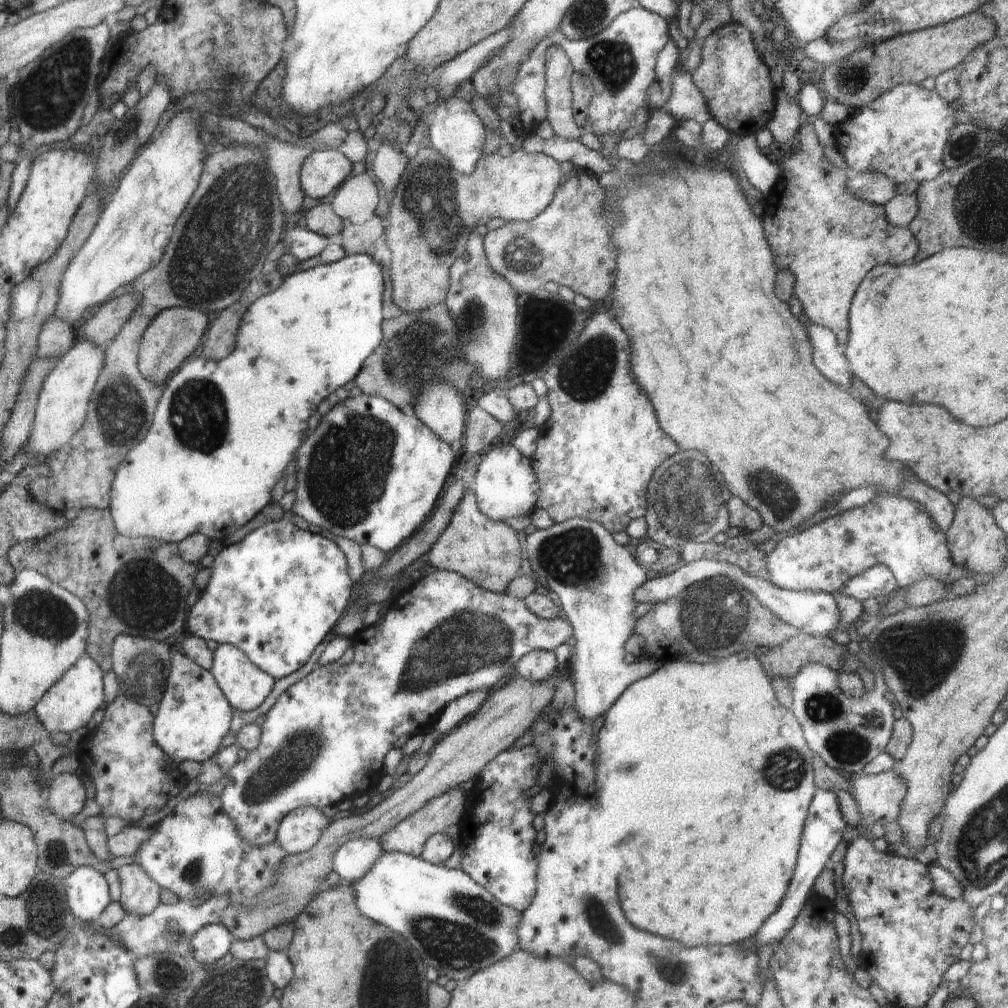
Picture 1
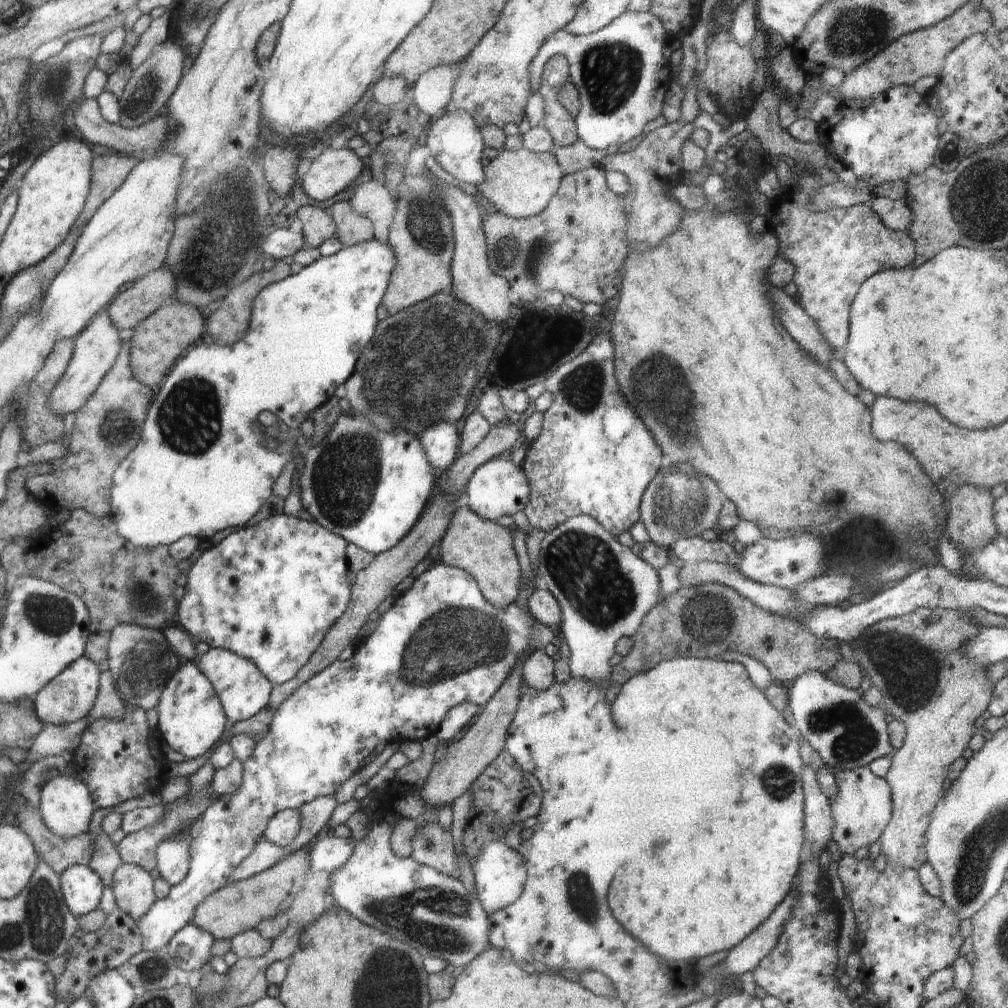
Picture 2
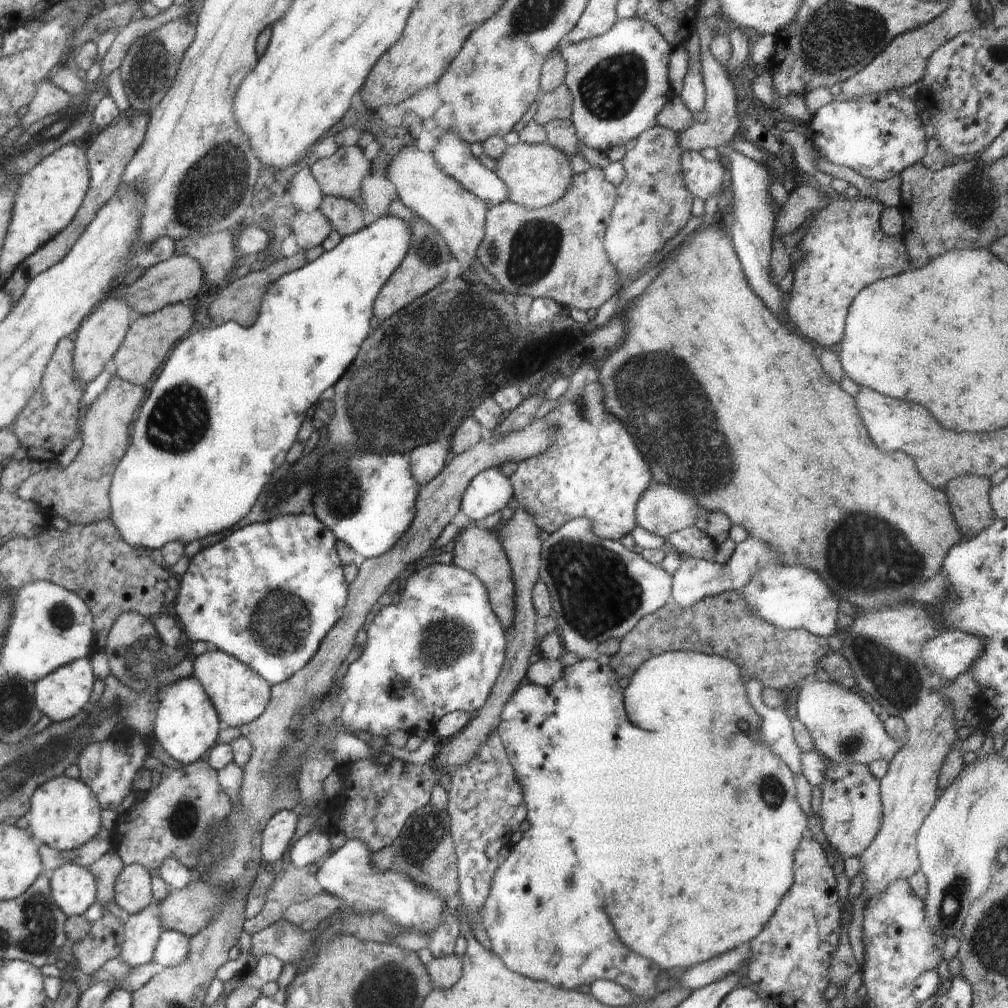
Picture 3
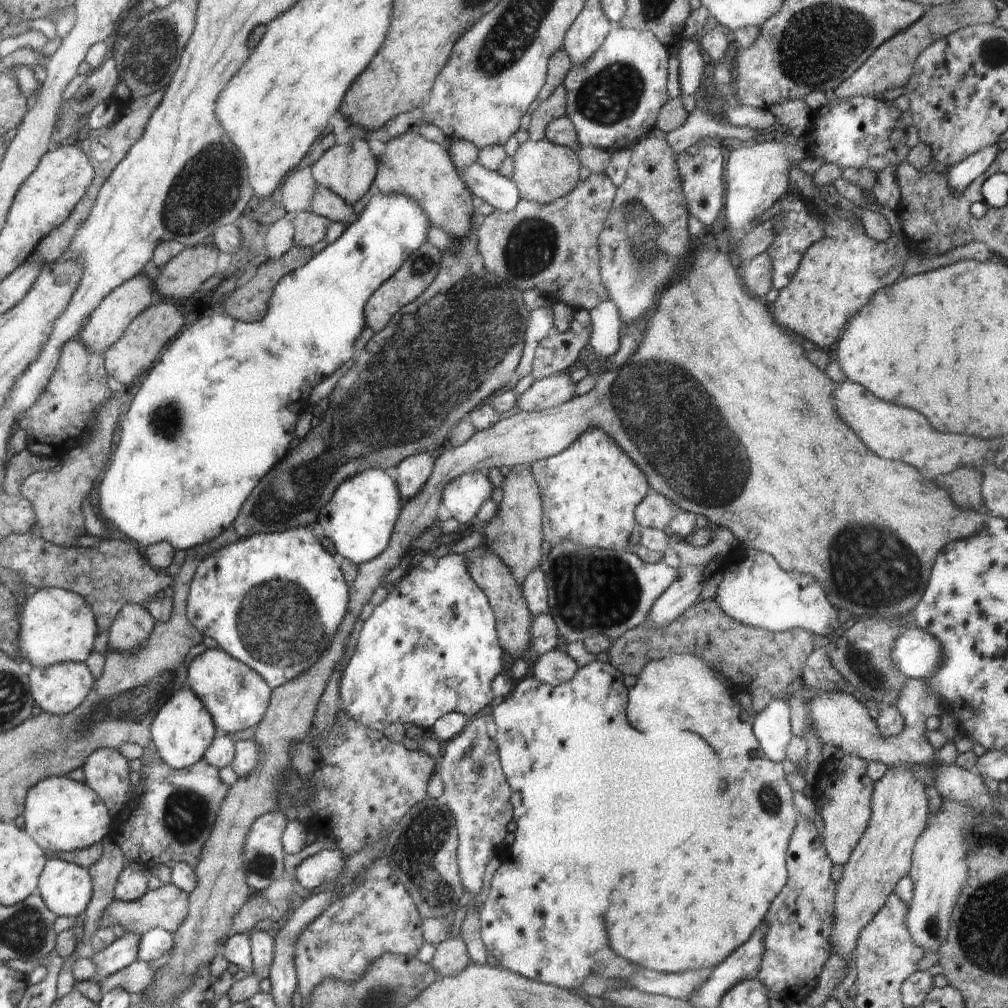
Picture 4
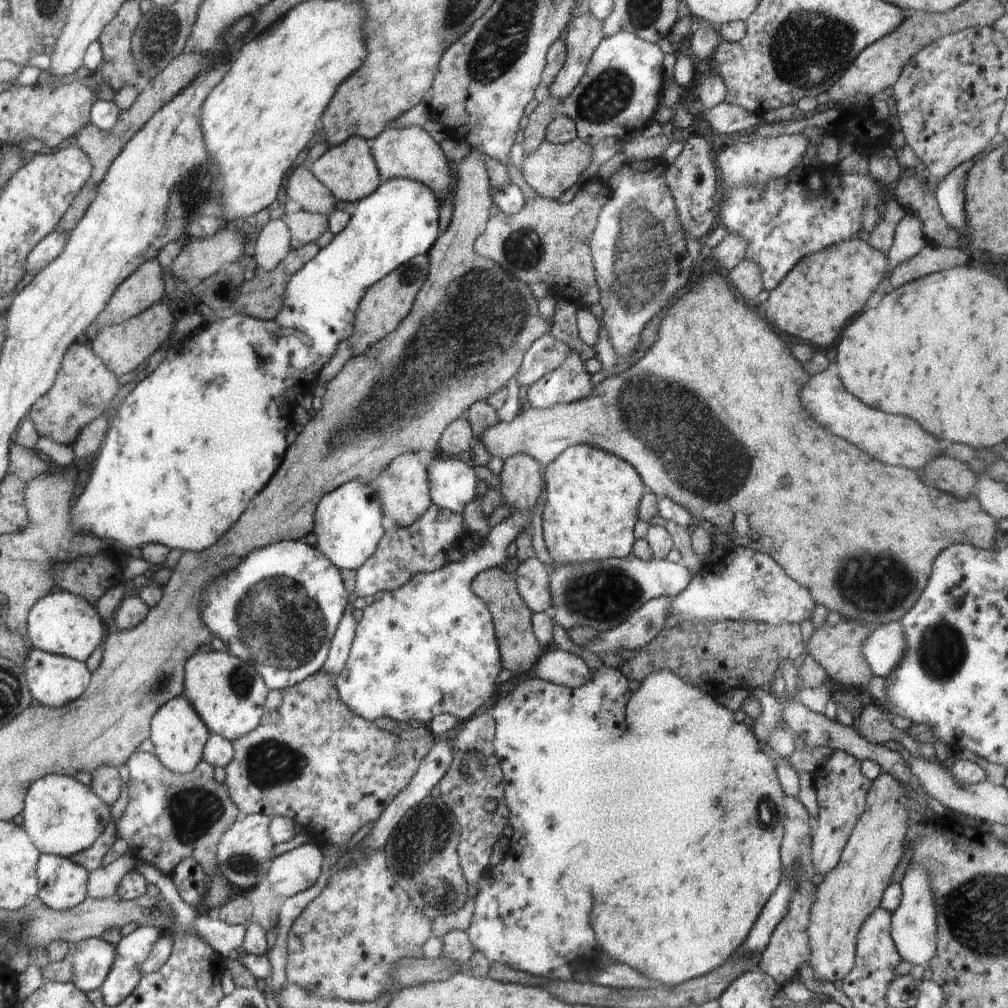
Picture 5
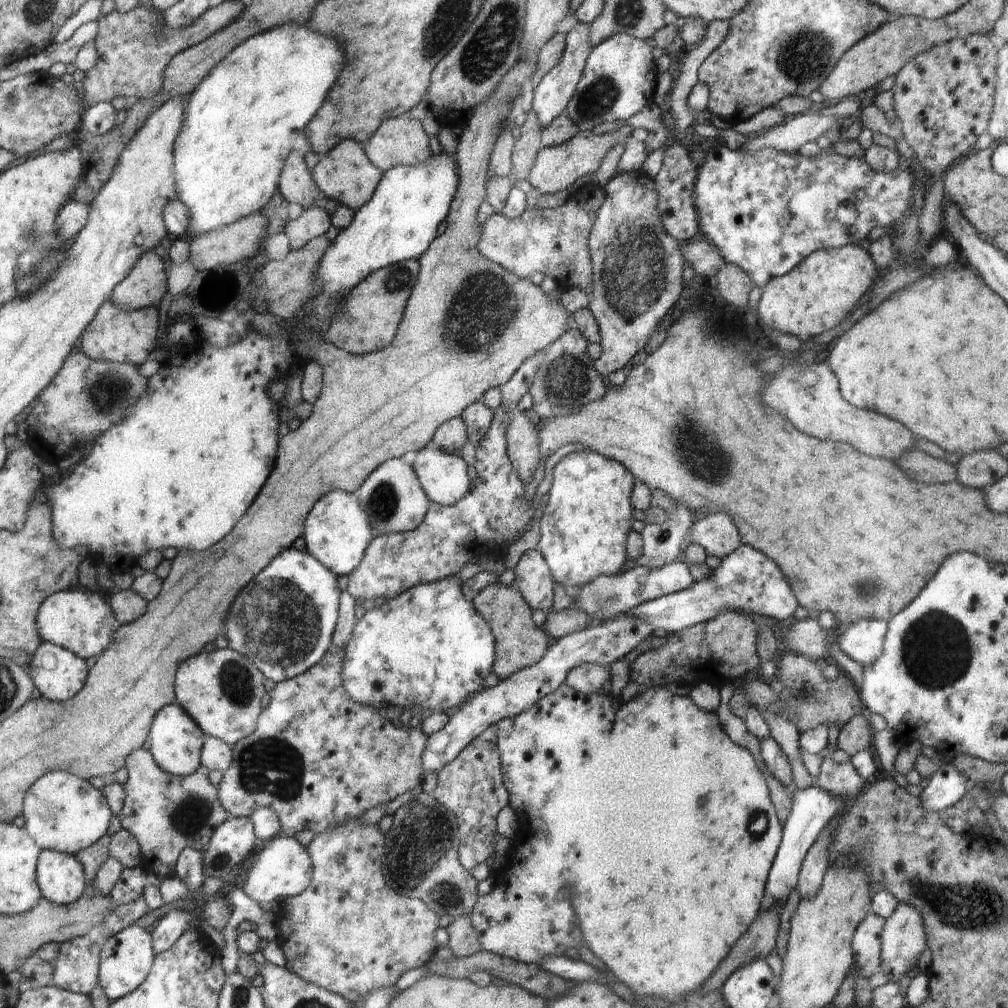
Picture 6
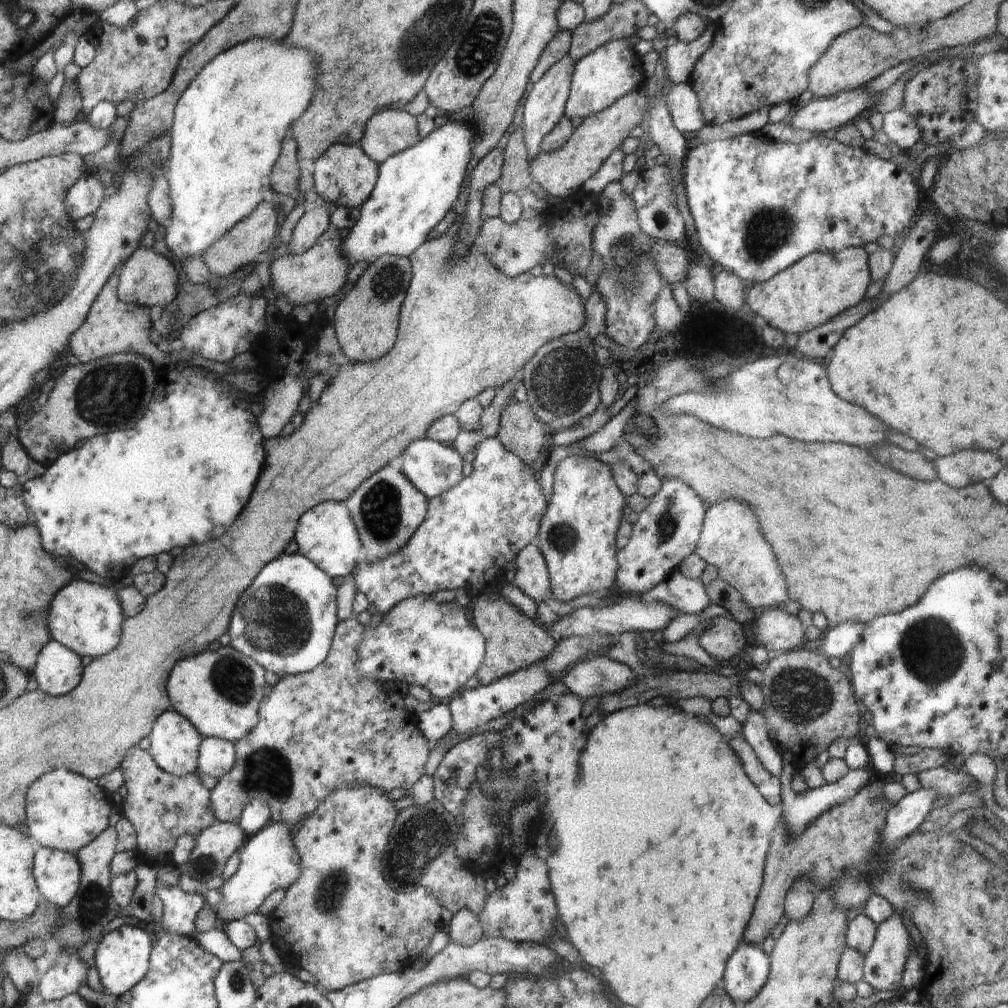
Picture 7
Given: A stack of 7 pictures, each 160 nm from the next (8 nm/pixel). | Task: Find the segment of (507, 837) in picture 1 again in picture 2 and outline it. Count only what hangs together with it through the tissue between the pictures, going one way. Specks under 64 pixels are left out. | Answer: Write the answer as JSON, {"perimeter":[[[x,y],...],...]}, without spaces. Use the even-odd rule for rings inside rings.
{"perimeter":[[[498,838],[498,840],[484,842],[480,856],[471,865],[476,879],[477,896],[486,912],[492,914],[496,910],[507,908],[520,898],[526,881],[525,862],[516,850],[506,844],[504,839]]]}

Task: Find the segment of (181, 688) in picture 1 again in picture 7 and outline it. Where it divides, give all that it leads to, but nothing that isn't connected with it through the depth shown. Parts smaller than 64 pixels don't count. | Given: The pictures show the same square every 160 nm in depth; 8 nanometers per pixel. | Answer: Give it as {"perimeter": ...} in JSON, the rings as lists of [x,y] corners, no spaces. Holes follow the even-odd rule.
{"perimeter":[[[169,708],[156,720],[154,730],[151,732],[150,748],[148,752],[153,756],[154,762],[162,769],[176,776],[186,776],[196,773],[196,758],[198,746],[203,742],[199,729],[195,727],[183,714]]]}

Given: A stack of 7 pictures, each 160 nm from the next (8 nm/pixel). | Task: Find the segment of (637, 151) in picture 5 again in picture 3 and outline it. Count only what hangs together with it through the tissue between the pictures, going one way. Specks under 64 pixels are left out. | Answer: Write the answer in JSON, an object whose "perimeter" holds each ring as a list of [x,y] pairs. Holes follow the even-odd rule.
{"perimeter":[[[707,18],[697,21],[696,32],[700,37],[701,53],[701,75],[705,88],[705,103],[702,120],[696,121],[679,134],[679,145],[684,151],[701,151],[703,148],[717,148],[717,146],[728,144],[734,134],[739,131],[740,123],[738,117],[738,97],[736,97],[736,87],[732,78],[728,77],[726,68],[722,66],[710,52],[709,46],[716,35],[715,28],[711,29],[706,24]]]}

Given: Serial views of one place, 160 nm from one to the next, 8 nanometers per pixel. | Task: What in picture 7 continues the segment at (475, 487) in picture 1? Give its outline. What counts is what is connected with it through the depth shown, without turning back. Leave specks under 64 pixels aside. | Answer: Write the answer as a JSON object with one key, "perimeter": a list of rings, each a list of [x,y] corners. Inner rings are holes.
{"perimeter":[[[427,436],[409,444],[401,454],[404,476],[427,498],[440,496],[443,492],[456,486],[465,476],[462,473],[462,457],[451,445],[445,445]]]}

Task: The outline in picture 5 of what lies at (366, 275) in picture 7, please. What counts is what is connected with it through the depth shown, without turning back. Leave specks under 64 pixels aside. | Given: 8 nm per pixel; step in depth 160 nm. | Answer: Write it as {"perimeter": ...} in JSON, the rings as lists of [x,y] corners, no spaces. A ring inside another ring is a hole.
{"perimeter":[[[422,254],[402,264],[387,276],[384,276],[376,284],[372,284],[360,300],[358,314],[355,316],[355,332],[349,337],[350,352],[353,356],[364,354],[368,348],[372,348],[380,340],[384,340],[388,334],[392,334],[400,320],[408,315],[410,308],[416,299],[416,294],[422,288],[429,272],[429,254]]]}

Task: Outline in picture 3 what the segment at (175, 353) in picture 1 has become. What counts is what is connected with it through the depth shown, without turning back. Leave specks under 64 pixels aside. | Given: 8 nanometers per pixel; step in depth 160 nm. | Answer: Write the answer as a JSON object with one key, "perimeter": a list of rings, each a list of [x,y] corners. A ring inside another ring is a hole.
{"perimeter":[[[169,304],[151,315],[137,315],[131,322],[131,330],[128,331],[127,338],[116,352],[113,372],[129,383],[146,386],[146,382],[154,376],[158,366],[162,366],[170,348],[180,338],[184,338],[184,334],[192,328],[192,324],[194,324],[192,310],[184,304]]]}

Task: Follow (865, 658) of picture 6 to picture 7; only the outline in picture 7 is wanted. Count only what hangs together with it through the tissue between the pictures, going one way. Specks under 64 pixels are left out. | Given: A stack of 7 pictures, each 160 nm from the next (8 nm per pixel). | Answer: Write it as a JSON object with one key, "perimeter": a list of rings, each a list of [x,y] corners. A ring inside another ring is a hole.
{"perimeter":[[[848,621],[829,627],[823,633],[821,646],[813,648],[824,653],[828,658],[831,656],[844,658],[861,641],[866,627],[867,623]]]}

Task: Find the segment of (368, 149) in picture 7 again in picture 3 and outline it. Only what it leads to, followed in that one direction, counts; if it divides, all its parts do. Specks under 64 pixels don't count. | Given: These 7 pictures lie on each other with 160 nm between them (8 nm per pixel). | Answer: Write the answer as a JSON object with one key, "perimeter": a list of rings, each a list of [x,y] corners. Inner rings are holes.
{"perimeter":[[[416,146],[405,147],[400,151],[400,153],[394,157],[392,163],[388,167],[388,179],[396,187],[398,199],[409,208],[412,213],[420,215],[422,219],[427,220],[440,234],[444,237],[446,244],[448,245],[449,251],[451,252],[452,258],[456,259],[456,262],[460,264],[460,268],[463,270],[463,276],[472,275],[474,278],[478,278],[472,273],[472,264],[477,257],[477,250],[482,242],[483,236],[485,235],[485,214],[487,211],[486,202],[482,200],[479,196],[473,195],[472,192],[468,192],[457,180],[454,180],[452,177],[446,176],[437,166],[434,155],[429,151],[425,153],[424,151],[419,150]]]}

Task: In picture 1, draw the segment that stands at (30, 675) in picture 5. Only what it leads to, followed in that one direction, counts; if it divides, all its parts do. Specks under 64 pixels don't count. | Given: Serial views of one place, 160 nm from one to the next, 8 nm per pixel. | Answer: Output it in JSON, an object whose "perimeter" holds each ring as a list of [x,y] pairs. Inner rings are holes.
{"perimeter":[[[82,654],[76,661],[76,664],[69,668],[60,680],[57,680],[44,693],[44,696],[36,703],[34,711],[39,715],[39,719],[43,721],[43,725],[51,732],[68,732],[72,734],[72,730],[82,729],[86,726],[94,712],[102,706],[104,702],[104,694],[102,694],[102,669],[99,663],[92,660],[92,657]]]}

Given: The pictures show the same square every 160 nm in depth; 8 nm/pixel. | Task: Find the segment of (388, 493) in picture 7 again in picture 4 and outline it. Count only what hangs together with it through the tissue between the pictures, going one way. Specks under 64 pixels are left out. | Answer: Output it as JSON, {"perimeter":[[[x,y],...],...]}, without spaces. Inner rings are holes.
{"perimeter":[[[428,453],[416,454],[404,458],[392,471],[396,479],[396,488],[404,501],[416,498],[424,490],[434,470],[435,459]]]}

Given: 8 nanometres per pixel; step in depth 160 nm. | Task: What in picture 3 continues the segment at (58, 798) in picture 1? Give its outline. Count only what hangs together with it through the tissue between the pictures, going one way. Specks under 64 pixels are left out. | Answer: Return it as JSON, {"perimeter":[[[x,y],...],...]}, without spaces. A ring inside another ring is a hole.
{"perimeter":[[[66,776],[50,778],[31,796],[27,830],[32,831],[40,844],[61,851],[74,850],[86,845],[102,829],[101,809],[95,792],[83,780]]]}

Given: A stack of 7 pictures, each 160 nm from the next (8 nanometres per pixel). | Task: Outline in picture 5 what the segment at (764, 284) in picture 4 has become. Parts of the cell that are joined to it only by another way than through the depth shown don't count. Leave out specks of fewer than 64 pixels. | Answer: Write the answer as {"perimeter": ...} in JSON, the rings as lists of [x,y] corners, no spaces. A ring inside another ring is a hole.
{"perimeter":[[[743,259],[730,270],[727,277],[730,286],[742,296],[742,300],[756,300],[760,292],[764,291],[760,268],[752,260]]]}

